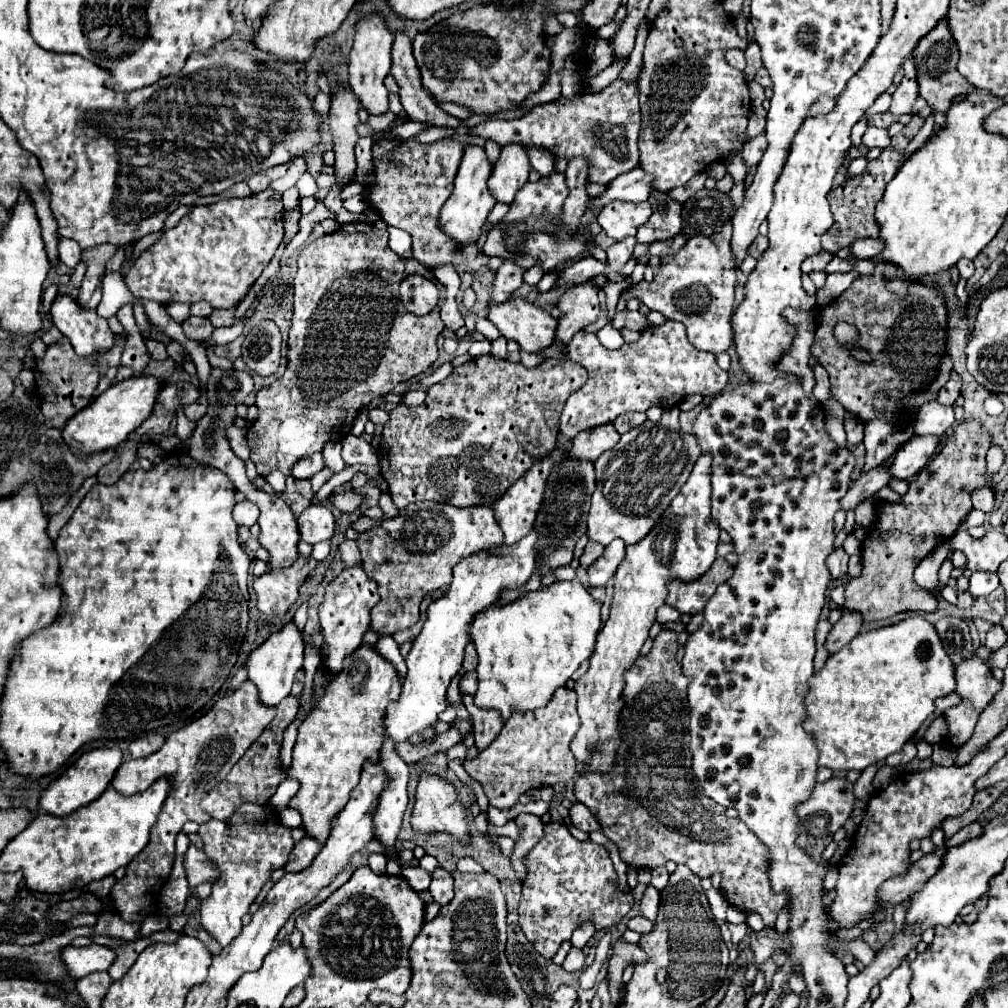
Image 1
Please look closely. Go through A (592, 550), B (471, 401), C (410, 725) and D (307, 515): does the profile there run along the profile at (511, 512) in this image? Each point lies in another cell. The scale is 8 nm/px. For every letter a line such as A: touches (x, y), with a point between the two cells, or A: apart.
A: apart
B: touches (523, 474)
C: touches (518, 540)
D: apart

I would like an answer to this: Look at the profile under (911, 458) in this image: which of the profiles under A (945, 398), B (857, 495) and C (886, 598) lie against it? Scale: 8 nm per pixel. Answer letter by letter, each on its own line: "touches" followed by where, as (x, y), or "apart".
A: apart
B: touches (889, 470)
C: touches (929, 461)

